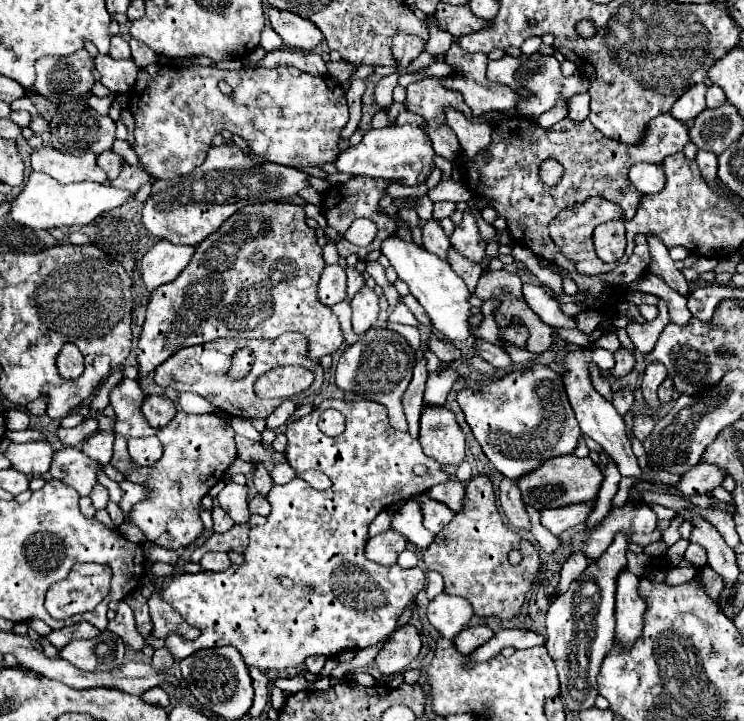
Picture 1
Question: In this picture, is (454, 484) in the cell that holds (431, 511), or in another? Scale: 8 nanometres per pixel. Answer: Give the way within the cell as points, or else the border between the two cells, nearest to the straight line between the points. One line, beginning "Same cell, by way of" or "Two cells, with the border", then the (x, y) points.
Two cells, with the border (427, 492), (429, 498), (435, 499), (437, 502), (444, 503), (444, 505), (450, 507), (450, 509), (452, 509), (452, 511), (454, 511), (455, 514)

